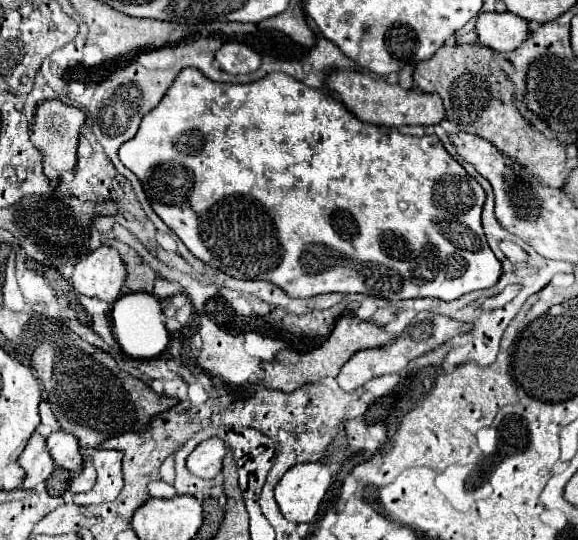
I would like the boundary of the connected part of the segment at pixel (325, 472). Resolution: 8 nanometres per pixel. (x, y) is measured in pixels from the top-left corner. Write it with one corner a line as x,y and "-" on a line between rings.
323,463
291,467
275,487
275,499
285,519
311,523
331,485
331,471

